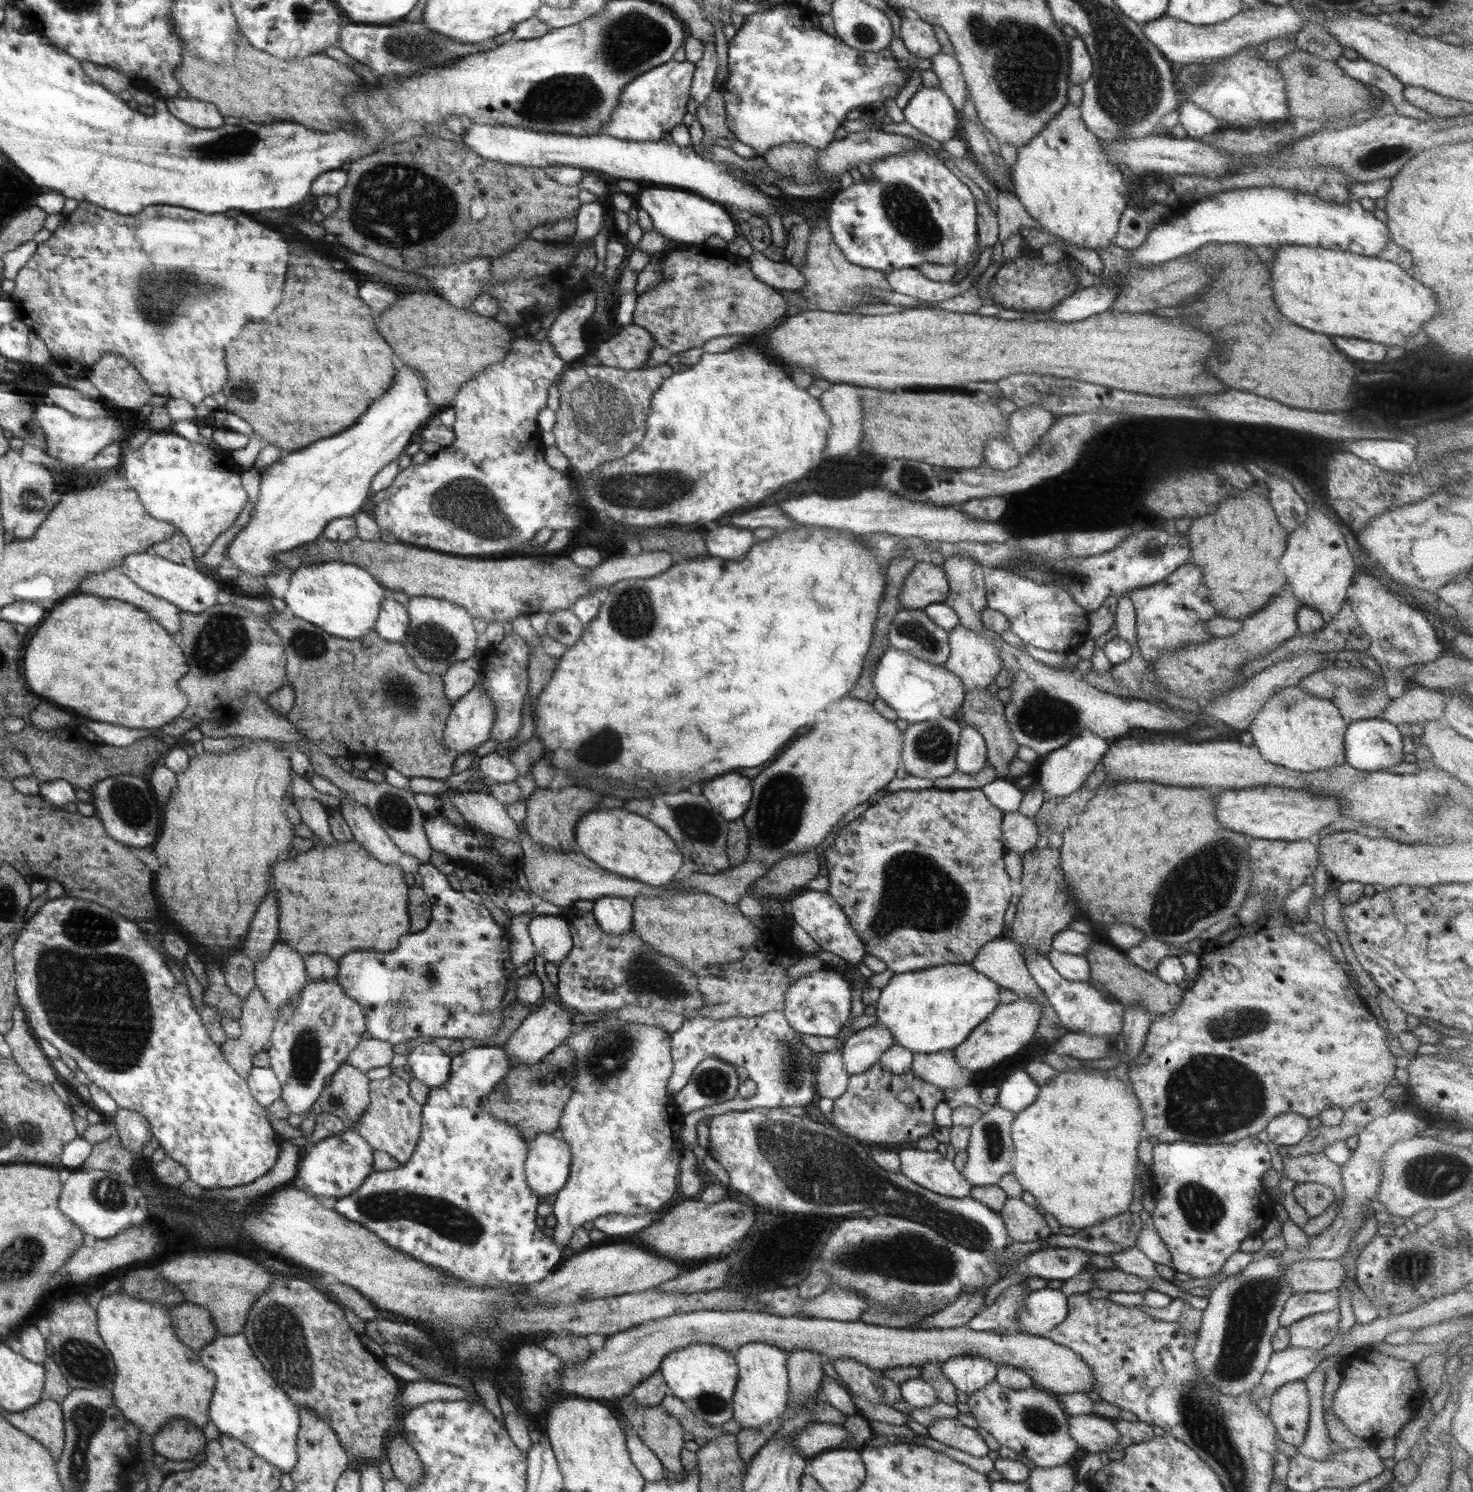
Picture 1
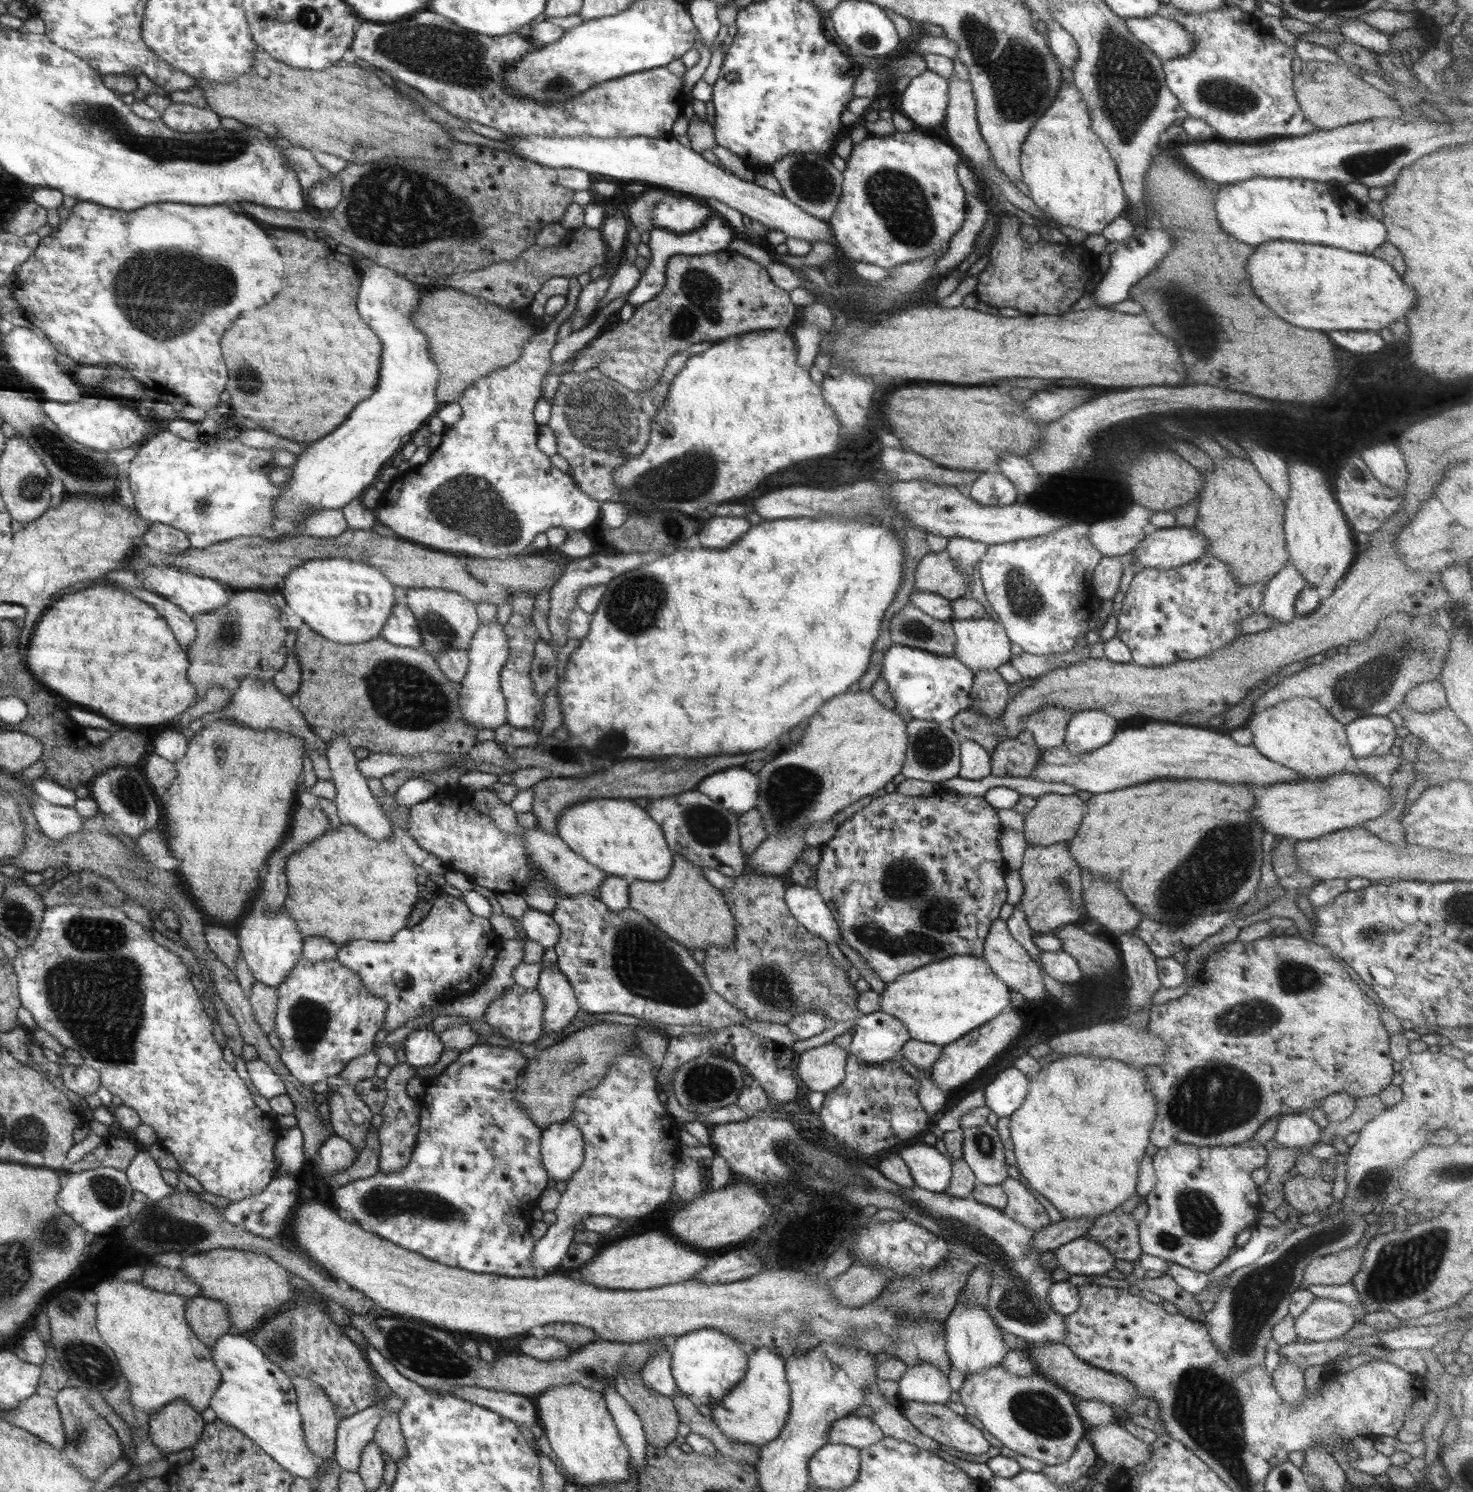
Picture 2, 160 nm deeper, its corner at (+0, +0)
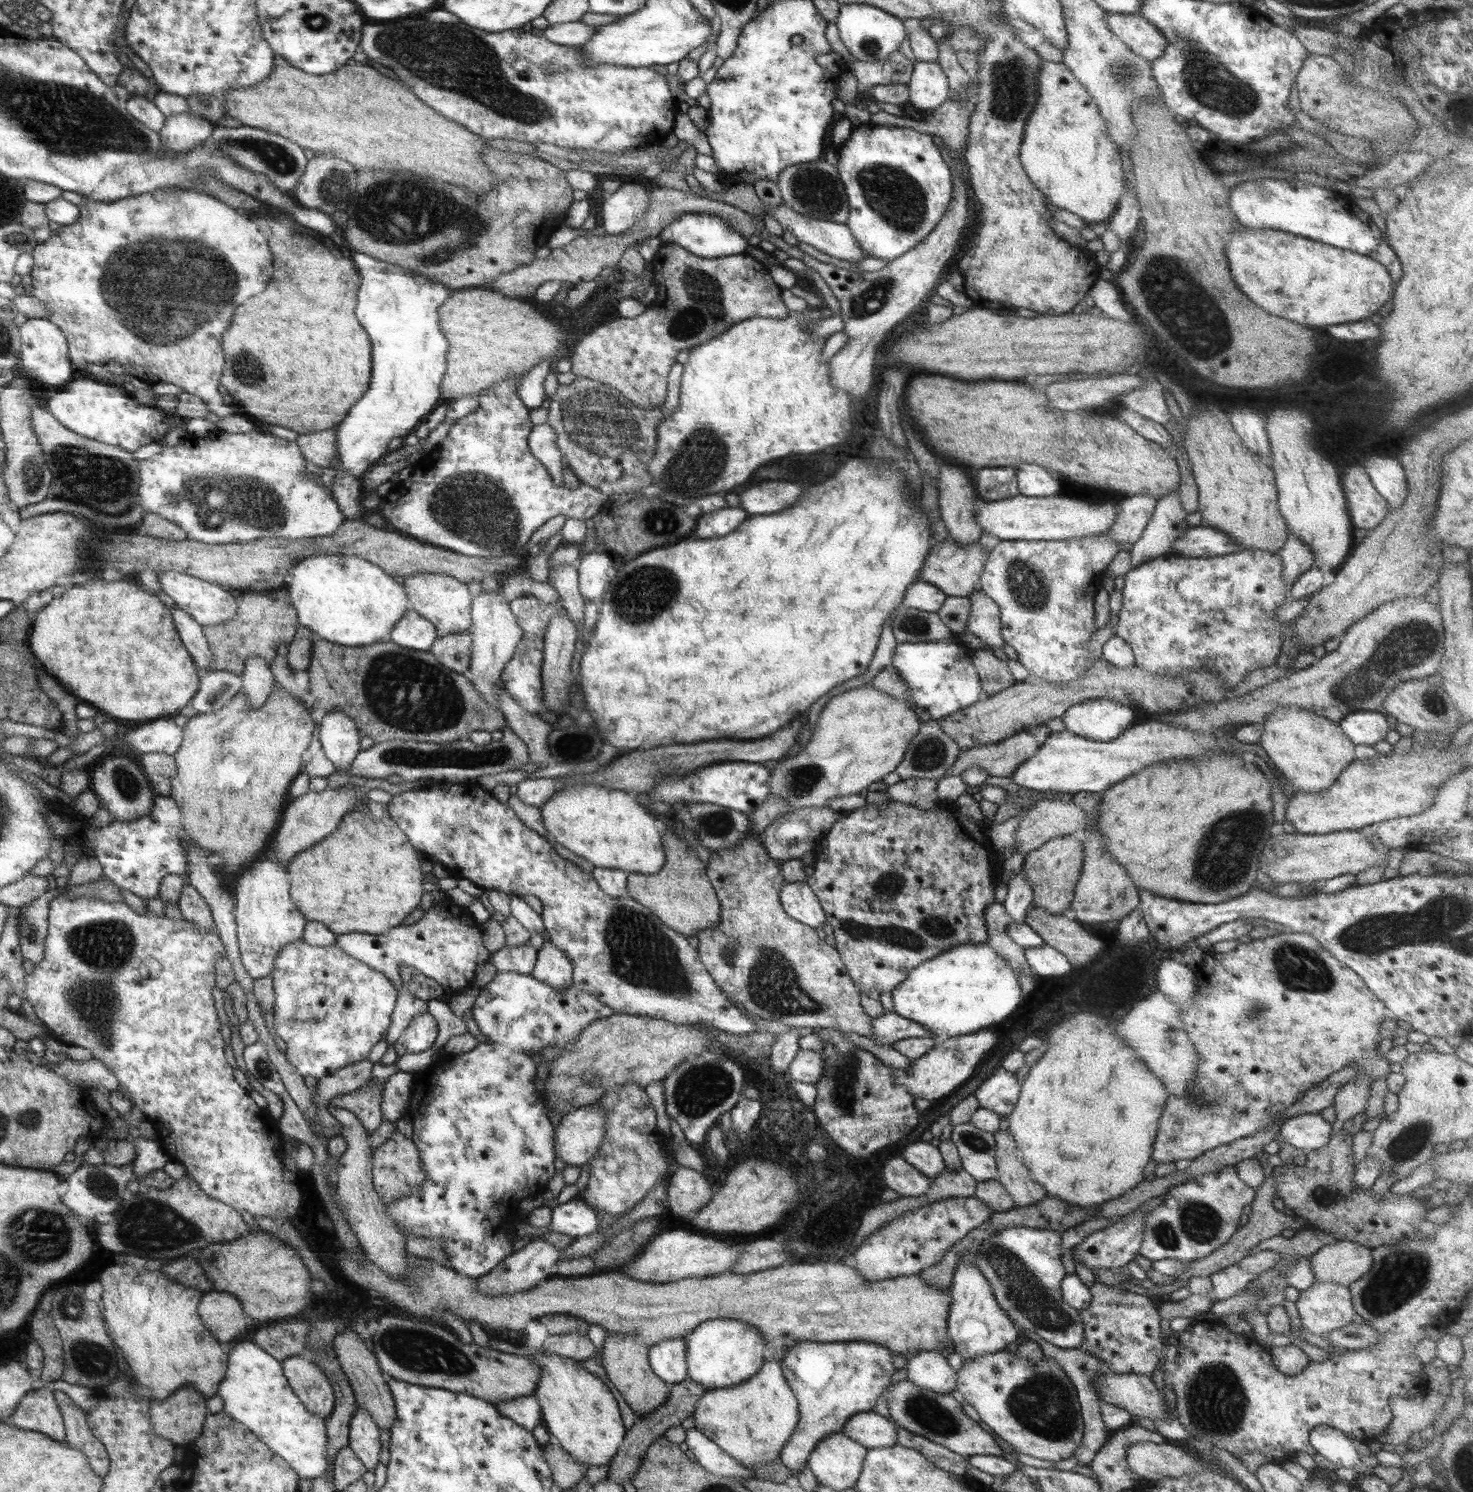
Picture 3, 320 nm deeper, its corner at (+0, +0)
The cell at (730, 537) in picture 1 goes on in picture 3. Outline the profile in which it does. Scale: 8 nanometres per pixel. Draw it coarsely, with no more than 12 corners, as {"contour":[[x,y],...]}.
{"contour":[[726,505],[698,517],[694,538],[736,532],[748,518],[741,507]]}

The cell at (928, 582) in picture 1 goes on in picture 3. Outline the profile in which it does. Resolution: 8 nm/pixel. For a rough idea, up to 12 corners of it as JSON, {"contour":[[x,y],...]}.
{"contour":[[936,542],[920,580],[969,597],[989,551],[980,542]]}

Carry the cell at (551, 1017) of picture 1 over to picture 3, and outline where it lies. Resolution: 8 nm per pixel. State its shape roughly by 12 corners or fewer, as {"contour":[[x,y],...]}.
{"contour":[[552,942],[537,951],[531,975],[554,988],[573,984],[573,963]]}

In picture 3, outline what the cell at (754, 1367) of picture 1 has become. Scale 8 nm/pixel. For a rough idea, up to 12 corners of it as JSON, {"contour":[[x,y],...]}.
{"contour":[[780,1361],[707,1391],[694,1429],[736,1462],[781,1460],[799,1411]]}

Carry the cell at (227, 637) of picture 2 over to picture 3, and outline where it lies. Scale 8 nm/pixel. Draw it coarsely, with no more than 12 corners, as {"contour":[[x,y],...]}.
{"contour":[[241,592],[238,616],[203,627],[208,671],[241,676],[245,660],[270,666],[292,642],[290,602]]}

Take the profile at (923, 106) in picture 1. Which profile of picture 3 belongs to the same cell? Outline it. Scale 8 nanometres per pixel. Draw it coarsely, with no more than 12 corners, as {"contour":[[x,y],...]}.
{"contour":[[916,62],[908,81],[916,110],[932,110],[951,96],[937,62]]}

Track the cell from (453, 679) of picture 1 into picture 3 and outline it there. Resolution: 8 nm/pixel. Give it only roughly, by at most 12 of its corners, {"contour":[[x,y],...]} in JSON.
{"contour":[[470,631],[443,636],[431,651],[445,668],[466,675]]}

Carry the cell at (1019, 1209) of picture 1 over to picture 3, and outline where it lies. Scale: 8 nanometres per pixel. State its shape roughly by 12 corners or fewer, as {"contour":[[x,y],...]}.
{"contour":[[999,1129],[997,1179],[1015,1206],[1048,1196],[1022,1164],[1015,1138]]}

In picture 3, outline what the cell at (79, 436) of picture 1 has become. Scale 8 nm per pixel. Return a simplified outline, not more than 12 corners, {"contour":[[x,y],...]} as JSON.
{"contour":[[74,376],[46,406],[60,425],[131,453],[170,430],[121,385]]}

